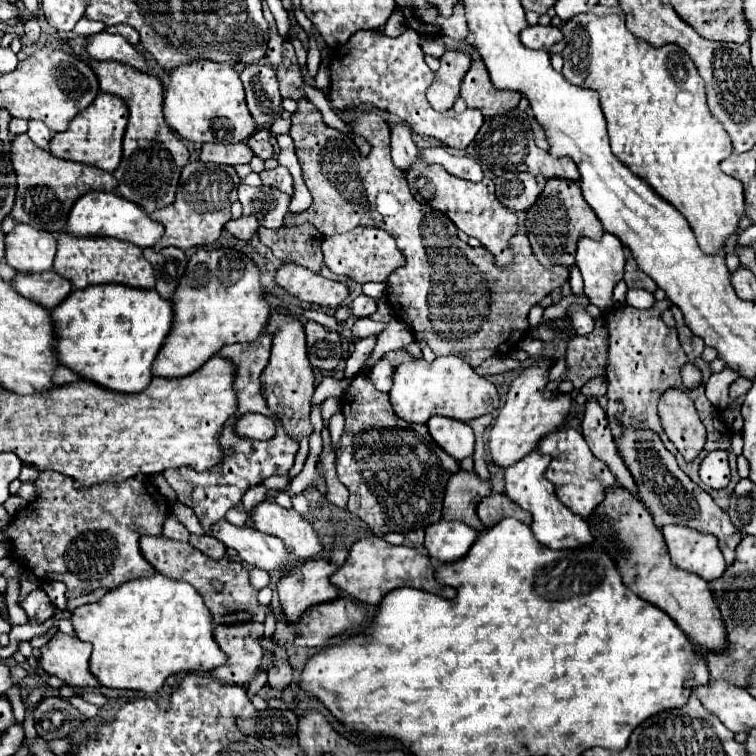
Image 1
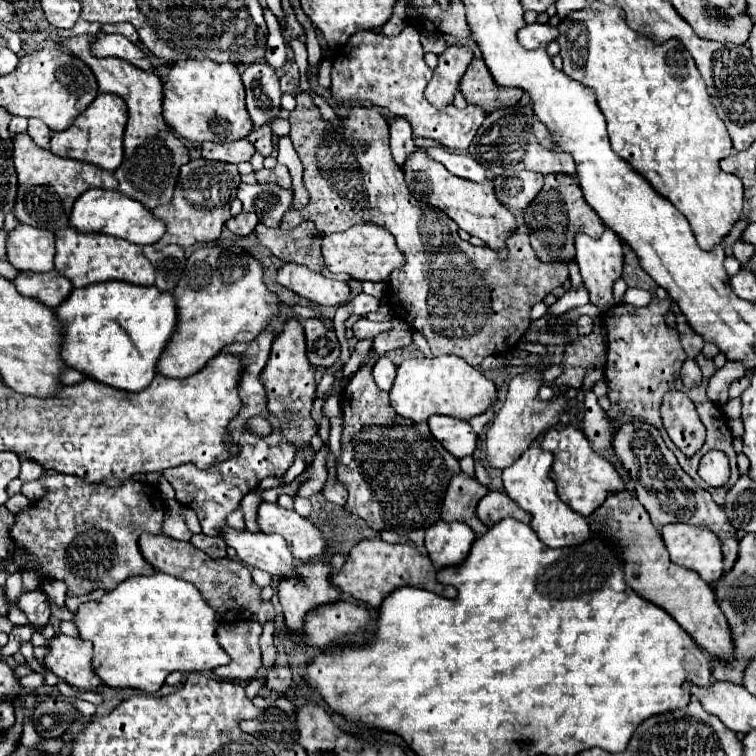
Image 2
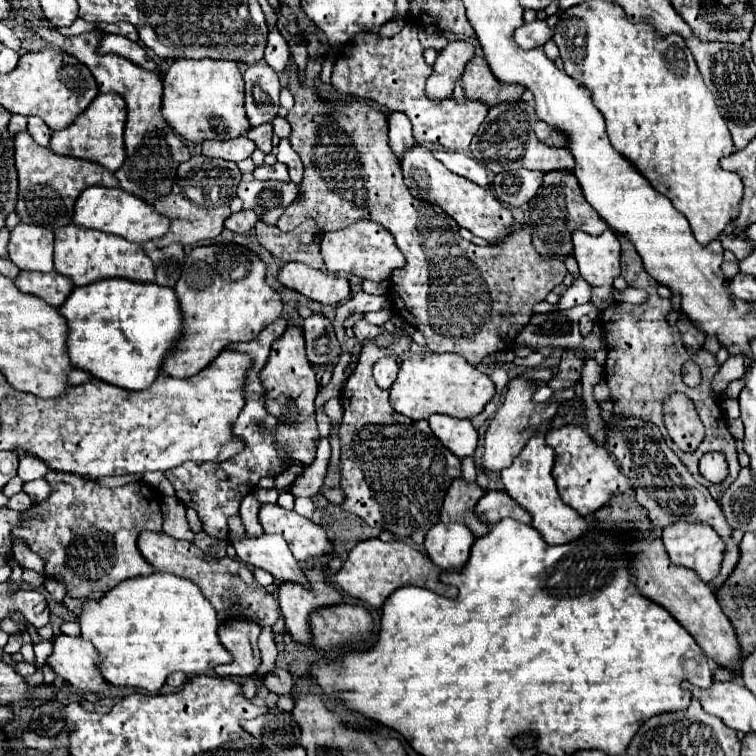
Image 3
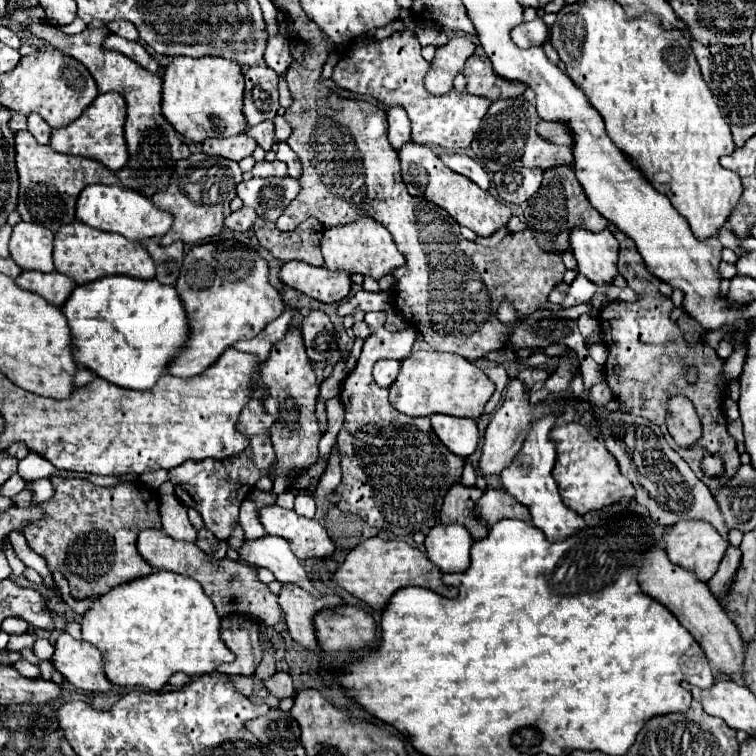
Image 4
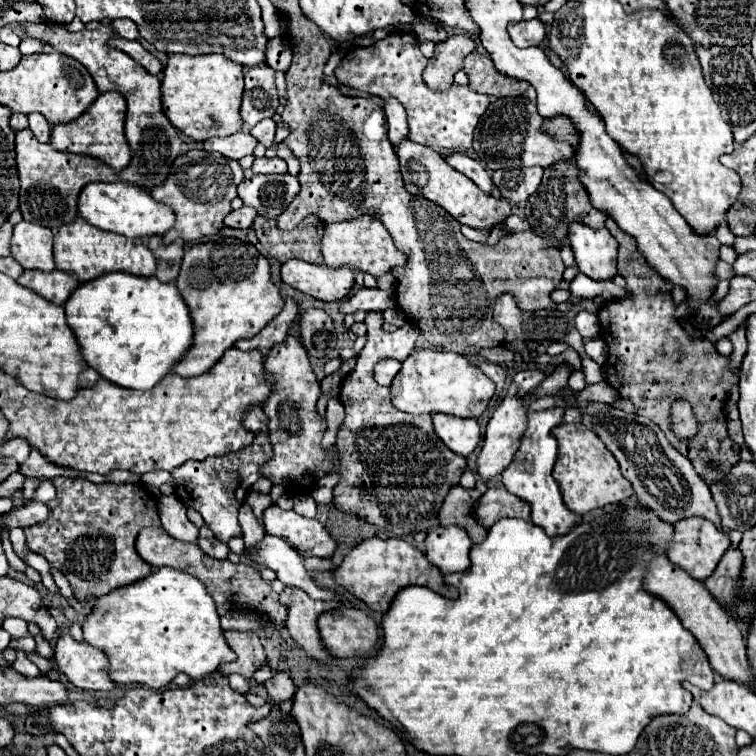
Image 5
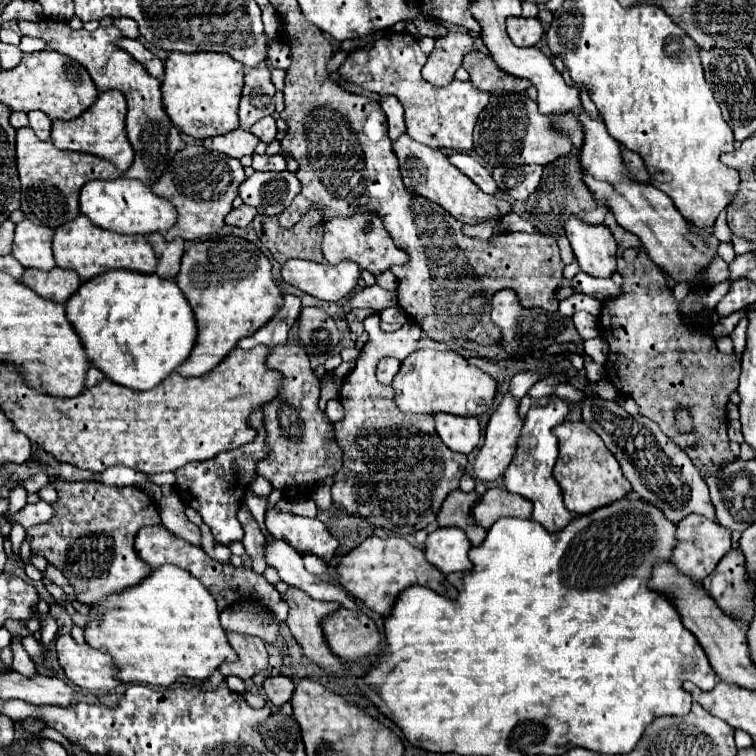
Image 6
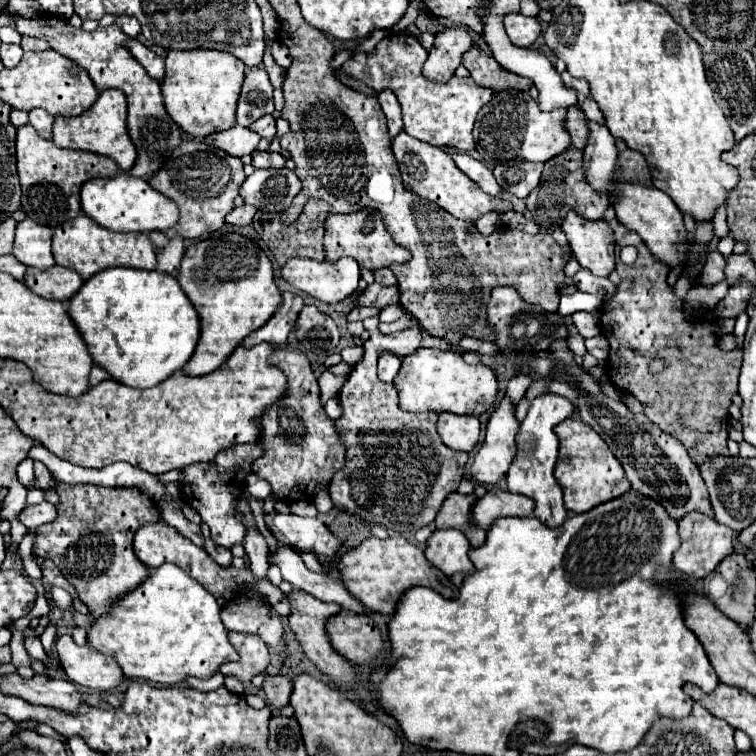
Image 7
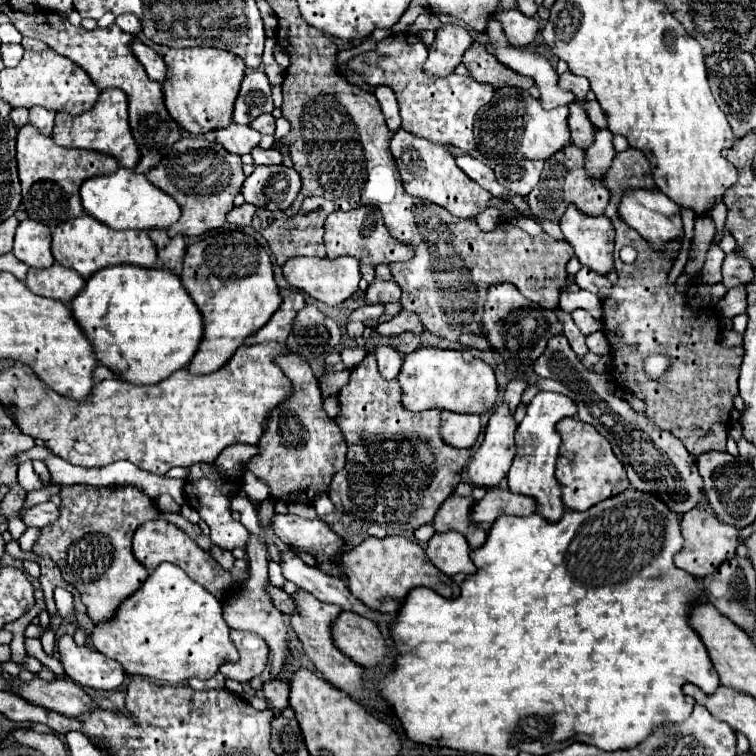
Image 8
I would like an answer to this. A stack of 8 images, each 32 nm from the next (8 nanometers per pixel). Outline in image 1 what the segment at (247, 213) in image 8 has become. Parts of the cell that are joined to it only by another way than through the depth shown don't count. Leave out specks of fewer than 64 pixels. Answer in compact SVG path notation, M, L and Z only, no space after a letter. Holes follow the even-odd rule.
M240 216L238 220L230 220L226 224L226 230L234 238L244 240L244 242L250 242L252 236L256 234L256 230L258 230L258 220L256 220L256 216Z

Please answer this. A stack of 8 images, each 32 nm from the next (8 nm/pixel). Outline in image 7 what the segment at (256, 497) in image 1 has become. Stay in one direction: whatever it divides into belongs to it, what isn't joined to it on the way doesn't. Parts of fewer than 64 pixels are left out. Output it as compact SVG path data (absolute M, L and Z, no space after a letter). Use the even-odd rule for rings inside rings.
M246 528L244 548L250 558L250 570L256 578L264 578L268 572L268 544L264 536L258 532L258 528Z

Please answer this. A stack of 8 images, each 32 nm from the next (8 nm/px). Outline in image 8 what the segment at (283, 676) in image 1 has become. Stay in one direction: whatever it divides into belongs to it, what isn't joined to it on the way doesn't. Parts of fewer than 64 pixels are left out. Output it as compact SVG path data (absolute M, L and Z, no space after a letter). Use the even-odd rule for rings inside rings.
M280 676L268 678L264 682L262 690L264 690L264 696L266 696L266 700L268 700L268 704L270 704L272 710L280 712L280 710L284 710L288 706L290 688L288 688L288 680L286 678L280 678Z

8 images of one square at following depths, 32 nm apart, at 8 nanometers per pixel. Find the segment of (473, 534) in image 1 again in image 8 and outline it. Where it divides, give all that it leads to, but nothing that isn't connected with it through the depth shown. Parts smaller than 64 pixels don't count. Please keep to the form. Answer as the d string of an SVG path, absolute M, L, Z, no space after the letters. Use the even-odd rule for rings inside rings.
M436 532L428 544L426 554L430 562L444 574L474 574L476 566L470 560L470 546L460 532Z

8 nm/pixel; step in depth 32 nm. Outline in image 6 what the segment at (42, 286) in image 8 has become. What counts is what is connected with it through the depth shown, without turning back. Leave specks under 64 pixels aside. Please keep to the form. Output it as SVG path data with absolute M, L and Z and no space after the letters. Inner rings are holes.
M28 268L20 282L24 282L24 286L44 296L46 300L56 300L58 304L64 304L80 288L78 274L66 272L64 268L52 268L48 272Z

